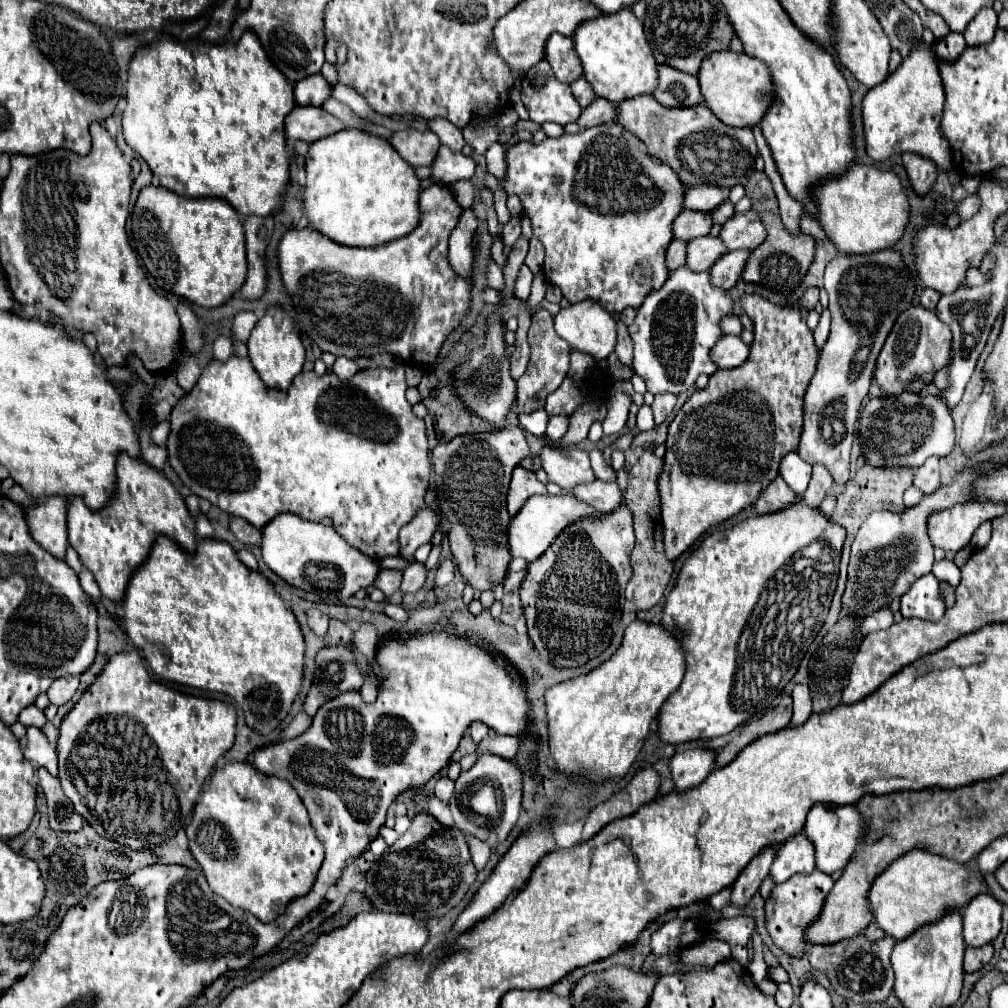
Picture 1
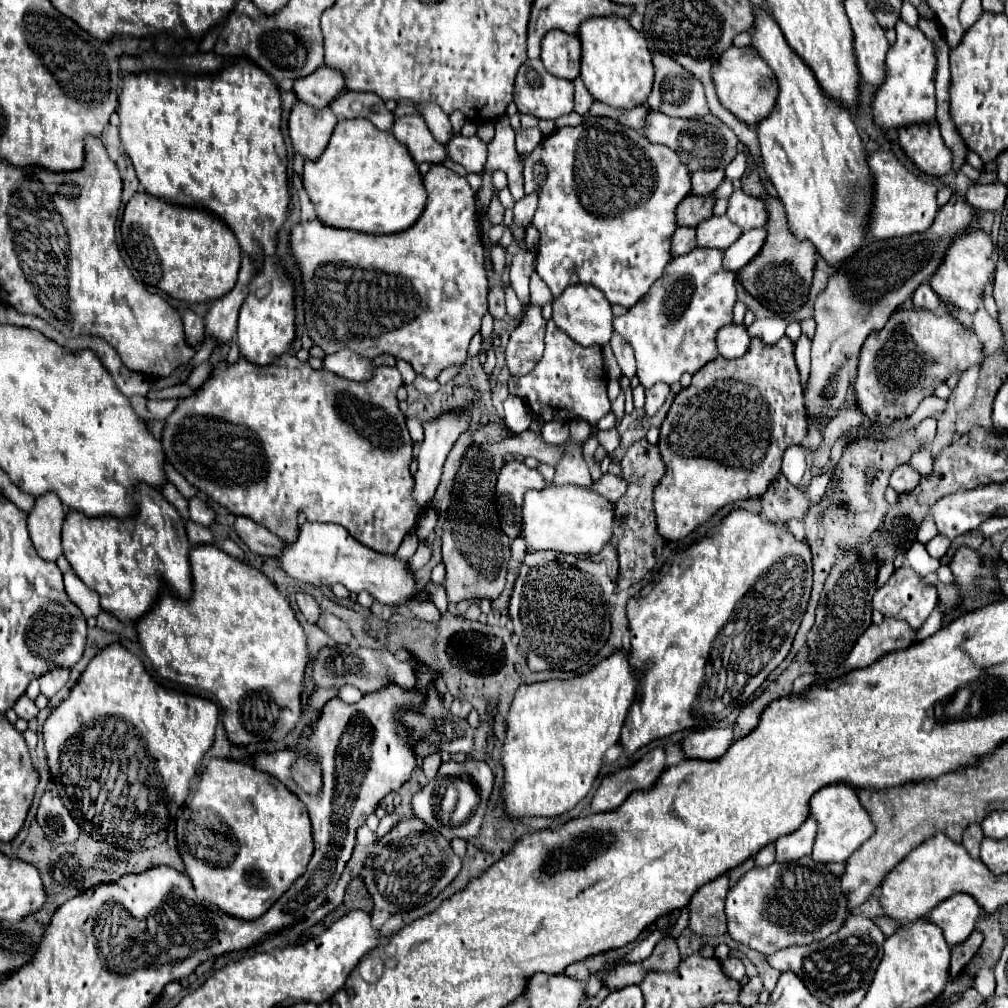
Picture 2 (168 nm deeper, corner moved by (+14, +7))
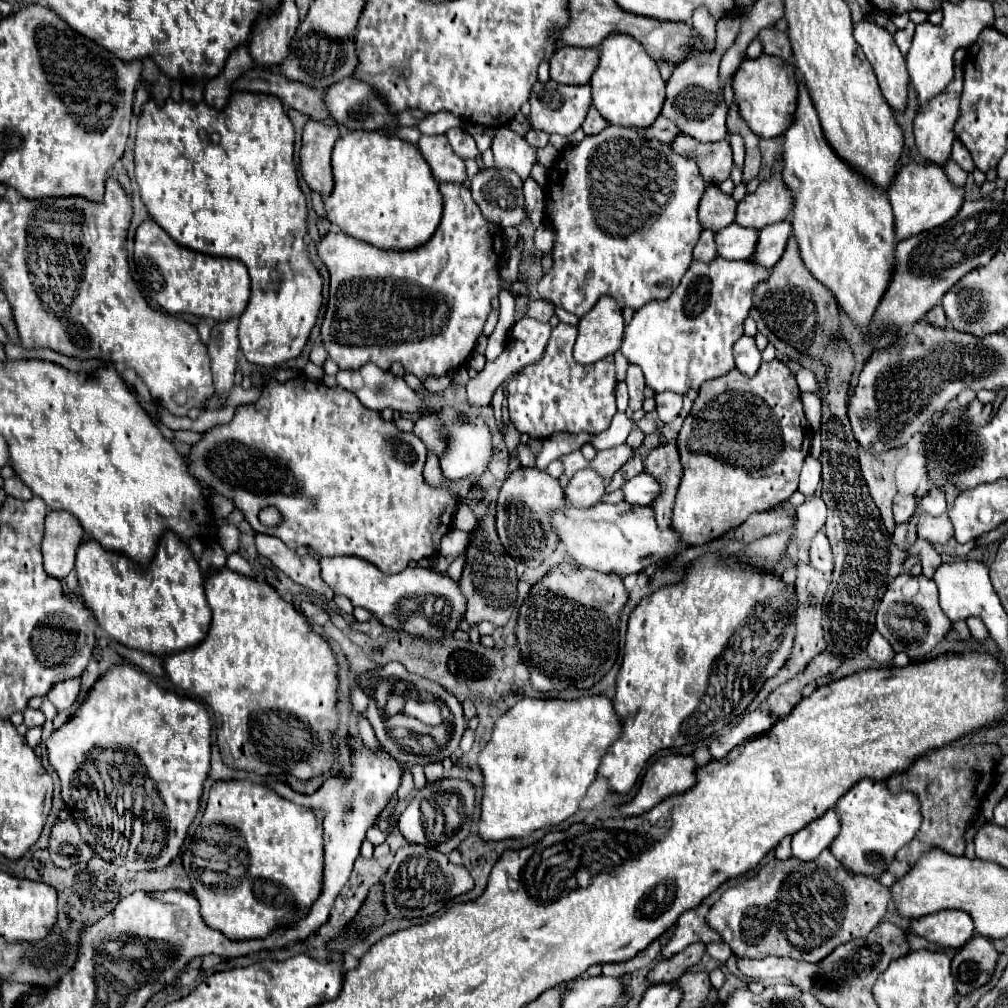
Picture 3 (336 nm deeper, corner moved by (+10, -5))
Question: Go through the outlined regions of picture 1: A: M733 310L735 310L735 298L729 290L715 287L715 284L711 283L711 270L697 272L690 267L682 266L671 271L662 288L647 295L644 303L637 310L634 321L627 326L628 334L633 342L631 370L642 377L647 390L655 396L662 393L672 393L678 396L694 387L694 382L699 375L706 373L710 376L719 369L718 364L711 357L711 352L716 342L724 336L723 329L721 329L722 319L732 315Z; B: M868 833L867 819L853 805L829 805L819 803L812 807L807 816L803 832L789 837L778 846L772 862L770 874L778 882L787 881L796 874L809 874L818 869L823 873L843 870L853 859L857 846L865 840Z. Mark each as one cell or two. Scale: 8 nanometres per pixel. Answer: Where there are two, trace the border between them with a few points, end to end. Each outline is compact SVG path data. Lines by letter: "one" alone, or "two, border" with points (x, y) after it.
A: one
B: two, border (803, 831), (813, 842), (816, 868)

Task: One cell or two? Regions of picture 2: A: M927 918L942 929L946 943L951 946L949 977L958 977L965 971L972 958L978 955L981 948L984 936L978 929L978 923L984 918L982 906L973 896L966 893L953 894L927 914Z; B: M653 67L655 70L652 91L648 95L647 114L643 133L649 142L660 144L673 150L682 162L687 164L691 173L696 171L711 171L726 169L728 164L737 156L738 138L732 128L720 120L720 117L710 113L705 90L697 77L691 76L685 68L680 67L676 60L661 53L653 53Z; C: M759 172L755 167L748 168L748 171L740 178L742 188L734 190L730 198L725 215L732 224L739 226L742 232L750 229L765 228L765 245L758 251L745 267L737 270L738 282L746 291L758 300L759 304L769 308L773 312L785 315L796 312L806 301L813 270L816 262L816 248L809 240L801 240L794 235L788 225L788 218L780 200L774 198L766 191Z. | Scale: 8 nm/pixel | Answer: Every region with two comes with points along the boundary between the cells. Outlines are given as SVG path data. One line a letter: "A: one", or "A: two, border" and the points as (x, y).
A: two, border (977, 928), (964, 941), (951, 947)
B: two, border (647, 107), (652, 107), (670, 116), (682, 118), (700, 117), (705, 113), (709, 113)
C: two, border (741, 189), (757, 197), (764, 205), (768, 214), (764, 226)

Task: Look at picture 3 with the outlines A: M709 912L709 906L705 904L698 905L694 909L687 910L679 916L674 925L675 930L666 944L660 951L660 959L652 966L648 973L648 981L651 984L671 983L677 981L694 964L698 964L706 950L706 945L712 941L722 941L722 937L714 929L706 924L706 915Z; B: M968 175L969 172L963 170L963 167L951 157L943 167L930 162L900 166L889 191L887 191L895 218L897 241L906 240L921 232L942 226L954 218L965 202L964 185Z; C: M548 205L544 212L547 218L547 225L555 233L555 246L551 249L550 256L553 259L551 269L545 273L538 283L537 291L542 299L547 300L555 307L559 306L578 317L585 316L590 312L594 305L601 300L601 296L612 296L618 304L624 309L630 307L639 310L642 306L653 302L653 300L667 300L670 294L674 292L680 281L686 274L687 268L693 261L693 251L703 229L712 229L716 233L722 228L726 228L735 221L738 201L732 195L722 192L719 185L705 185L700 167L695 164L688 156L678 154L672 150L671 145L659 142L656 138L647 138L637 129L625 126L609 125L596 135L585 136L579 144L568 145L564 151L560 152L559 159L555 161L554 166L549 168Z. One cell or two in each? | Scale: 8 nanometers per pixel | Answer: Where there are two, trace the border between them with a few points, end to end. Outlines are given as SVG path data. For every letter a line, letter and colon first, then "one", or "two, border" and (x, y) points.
A: two, border (705, 945), (702, 942), (690, 943), (669, 957), (660, 958)
B: two, border (943, 167), (947, 178), (955, 185), (963, 187)
C: two, border (707, 185), (697, 207), (698, 222), (703, 228)

